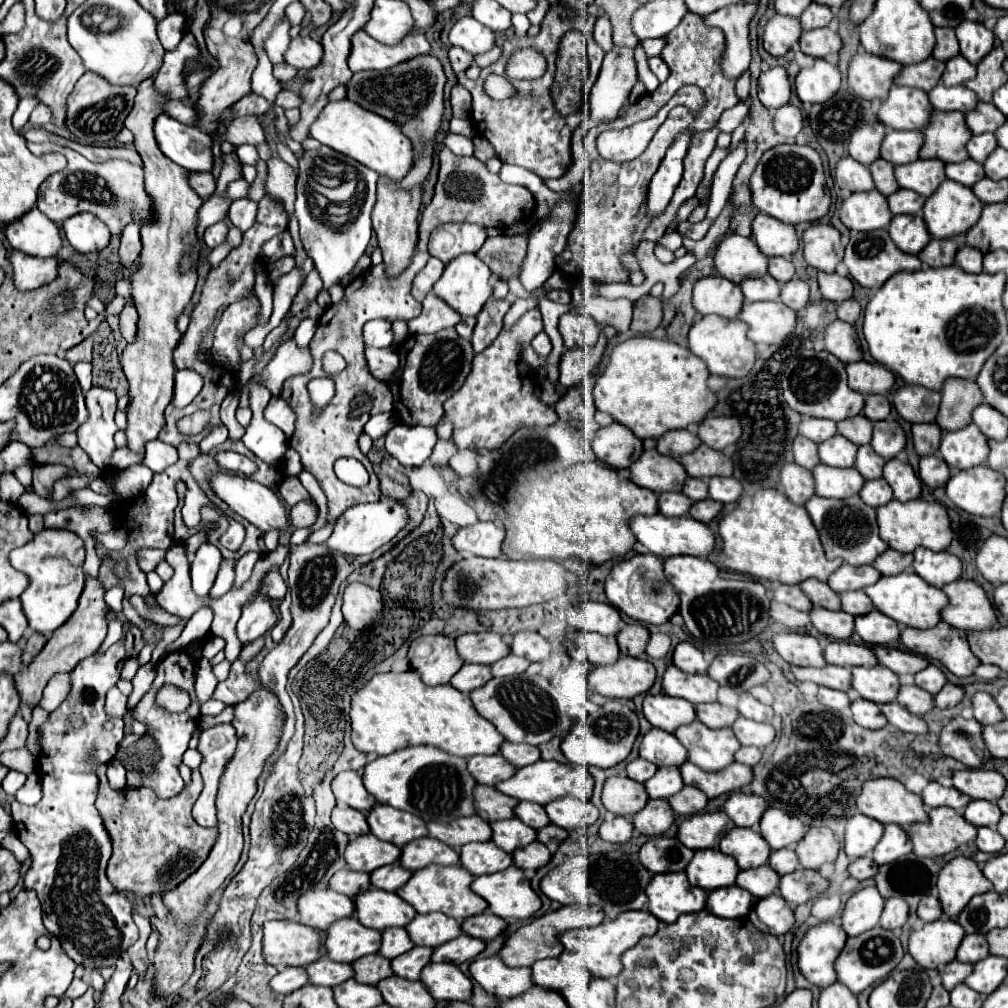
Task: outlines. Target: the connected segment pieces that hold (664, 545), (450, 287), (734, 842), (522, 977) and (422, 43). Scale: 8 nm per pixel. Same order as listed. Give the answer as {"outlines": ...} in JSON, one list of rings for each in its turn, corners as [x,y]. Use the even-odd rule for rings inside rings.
{"outlines":[[[[634,515],[630,519],[630,529],[634,537],[656,557],[674,557],[674,555],[694,555],[708,557],[714,549],[714,533],[700,521],[690,515],[684,517],[666,517],[666,515]]],[[[462,253],[446,265],[434,293],[460,315],[478,315],[492,295],[490,269],[474,253]]],[[[734,827],[720,841],[720,851],[734,857],[740,869],[760,867],[768,861],[770,847],[764,843],[764,837],[756,829]]],[[[478,957],[470,963],[470,975],[484,987],[484,991],[488,991],[488,995],[496,995],[500,999],[516,997],[530,989],[534,985],[530,973],[530,967],[506,967],[500,957]]],[[[422,29],[412,31],[412,35],[404,39],[404,43],[398,43],[398,45],[378,43],[368,33],[358,31],[352,37],[352,55],[348,55],[348,67],[352,71],[390,69],[396,63],[402,63],[416,55],[424,55],[428,51],[430,51],[430,45]]]]}

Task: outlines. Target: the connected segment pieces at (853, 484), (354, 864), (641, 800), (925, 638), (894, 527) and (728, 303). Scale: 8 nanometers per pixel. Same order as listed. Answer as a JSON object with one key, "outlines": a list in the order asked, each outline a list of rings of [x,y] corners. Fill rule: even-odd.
{"outlines":[[[[820,463],[816,465],[816,469],[812,469],[812,475],[818,497],[836,497],[836,499],[852,497],[864,485],[864,477],[854,467],[834,469]]],[[[370,833],[350,839],[344,853],[348,867],[364,873],[370,873],[372,869],[378,869],[382,865],[390,865],[398,861],[398,857],[400,857],[398,847],[392,847],[392,843],[384,843]]],[[[610,777],[604,783],[602,803],[614,815],[630,817],[636,811],[640,811],[646,805],[646,801],[648,793],[638,781],[632,781],[628,777]]],[[[944,621],[932,629],[904,627],[900,629],[900,643],[910,653],[936,661],[958,677],[972,675],[974,667],[980,663],[968,647],[966,631],[954,629]]],[[[924,499],[916,501],[888,501],[886,505],[876,509],[878,513],[878,527],[880,527],[880,537],[896,551],[902,553],[912,553],[914,547],[922,545],[932,551],[944,551],[948,543],[952,541],[952,529],[950,529],[950,519],[946,509],[940,503],[928,503]]],[[[712,275],[698,279],[692,291],[692,307],[700,315],[720,315],[726,319],[734,319],[744,305],[744,295],[740,287],[726,277]]]]}

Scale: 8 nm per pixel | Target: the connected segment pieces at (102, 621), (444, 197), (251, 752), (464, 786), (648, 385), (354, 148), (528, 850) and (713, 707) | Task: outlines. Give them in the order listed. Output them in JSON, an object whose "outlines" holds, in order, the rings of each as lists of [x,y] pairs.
{"outlines":[[[[86,577],[86,587],[80,595],[80,603],[76,609],[76,615],[56,631],[44,645],[44,649],[36,655],[36,659],[28,665],[26,671],[16,675],[16,689],[20,691],[22,701],[26,701],[30,707],[36,707],[38,701],[42,699],[42,691],[52,679],[52,675],[62,673],[62,671],[72,671],[84,657],[90,657],[98,651],[102,641],[106,639],[108,633],[108,619],[106,619],[106,603],[104,603],[104,585],[100,583],[98,577]]],[[[442,147],[440,151],[440,173],[436,183],[436,193],[430,205],[422,211],[422,221],[418,227],[418,245],[416,251],[426,251],[428,237],[438,225],[456,221],[456,223],[478,223],[484,227],[506,229],[516,221],[526,221],[534,215],[536,199],[522,185],[508,185],[500,175],[490,173],[482,161],[476,157],[458,157],[450,149]]],[[[258,689],[254,695],[250,695],[244,703],[238,703],[234,707],[234,719],[232,725],[238,735],[238,747],[234,757],[230,759],[228,767],[224,769],[224,775],[220,779],[220,791],[216,799],[218,807],[218,839],[208,855],[208,859],[200,865],[196,873],[192,873],[180,887],[164,893],[164,903],[170,909],[170,915],[176,919],[176,925],[190,935],[194,927],[198,925],[198,919],[202,911],[206,909],[208,899],[212,893],[224,883],[224,879],[234,871],[236,863],[240,861],[242,853],[242,813],[246,811],[250,799],[256,793],[256,779],[262,773],[262,765],[266,757],[276,749],[278,737],[282,733],[284,719],[280,721],[280,701],[270,689]]],[[[408,745],[390,755],[376,757],[364,767],[364,787],[378,803],[412,811],[424,821],[454,821],[464,815],[474,815],[472,789],[476,781],[466,769],[464,757],[452,757],[438,747]]],[[[640,335],[614,345],[606,369],[596,377],[592,395],[598,411],[604,411],[612,415],[614,421],[630,427],[638,439],[646,437],[658,439],[668,429],[686,429],[692,423],[700,423],[704,415],[716,405],[716,395],[706,387],[708,375],[710,373],[702,359],[692,355],[690,349],[670,343],[668,339]]],[[[350,99],[328,101],[328,105],[320,111],[316,121],[310,125],[308,135],[320,141],[322,145],[332,147],[334,151],[356,159],[358,163],[374,169],[380,175],[388,175],[392,179],[402,179],[412,167],[412,145],[400,133],[400,127],[372,111],[362,109],[358,103]]],[[[528,843],[524,847],[518,847],[514,853],[512,853],[512,859],[514,859],[514,865],[520,867],[520,869],[538,869],[542,865],[546,865],[550,861],[550,851],[544,843]]],[[[708,703],[708,705],[696,705],[696,719],[712,729],[730,727],[730,723],[738,717],[738,711],[732,707],[724,707],[720,703]]]]}

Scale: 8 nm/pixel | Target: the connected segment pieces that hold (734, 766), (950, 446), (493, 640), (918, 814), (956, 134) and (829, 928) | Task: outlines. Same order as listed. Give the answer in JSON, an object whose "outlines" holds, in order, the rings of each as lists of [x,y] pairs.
{"outlines":[[[[686,761],[682,763],[680,773],[682,773],[684,785],[698,787],[710,799],[724,795],[724,793],[734,793],[752,781],[752,769],[736,761],[720,771],[704,771],[696,767],[694,763]]],[[[970,423],[960,431],[944,433],[940,453],[952,469],[970,469],[984,465],[988,457],[988,439],[974,423]]],[[[466,633],[466,635],[460,635],[456,639],[456,649],[458,649],[458,655],[464,657],[464,663],[480,663],[480,665],[492,665],[492,663],[496,663],[498,659],[502,659],[510,653],[508,643],[496,633]]],[[[870,779],[860,787],[856,799],[860,813],[878,819],[882,825],[896,823],[900,827],[916,821],[928,821],[928,813],[918,795],[904,789],[896,779]]],[[[934,111],[924,129],[924,145],[920,159],[940,159],[944,163],[960,163],[968,159],[966,141],[972,137],[960,111]]],[[[832,921],[814,925],[798,943],[800,973],[816,987],[828,987],[836,981],[834,959],[842,951],[848,935]]]]}

